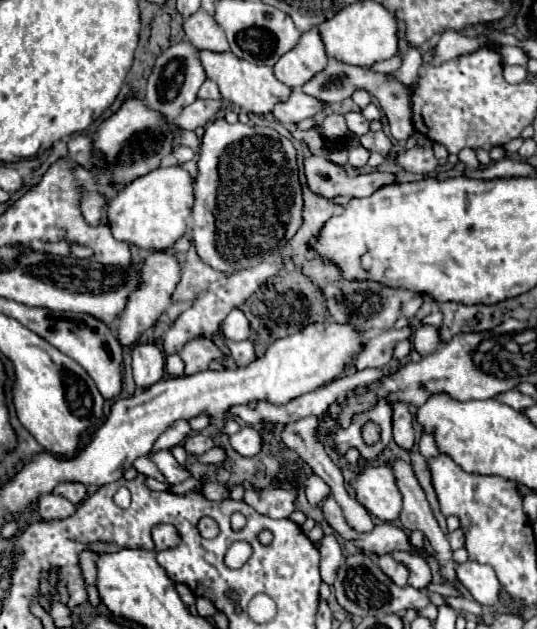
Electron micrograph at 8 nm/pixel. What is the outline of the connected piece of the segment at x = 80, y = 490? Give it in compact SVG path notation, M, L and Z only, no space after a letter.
M78 482L58 484L58 488L54 488L54 492L58 492L60 496L66 496L72 504L80 504L80 502L88 496L86 486L84 486L84 484L78 484Z

